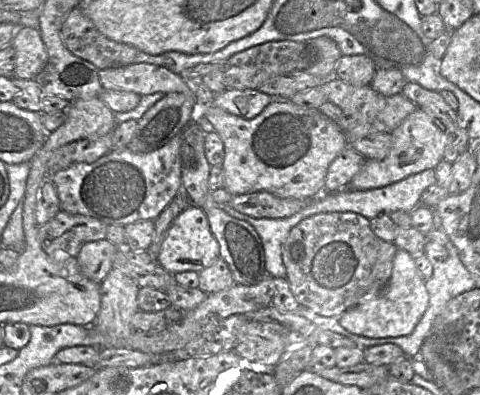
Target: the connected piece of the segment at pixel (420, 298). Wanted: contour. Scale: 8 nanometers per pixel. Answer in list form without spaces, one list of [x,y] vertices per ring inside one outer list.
[[[397,249],[389,280],[336,316],[340,325],[357,334],[367,336],[396,337],[408,335],[427,308],[429,295],[425,280],[419,274],[414,257],[403,249]]]

